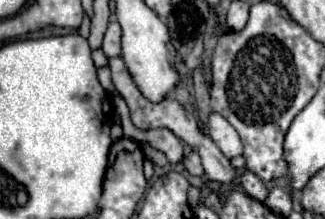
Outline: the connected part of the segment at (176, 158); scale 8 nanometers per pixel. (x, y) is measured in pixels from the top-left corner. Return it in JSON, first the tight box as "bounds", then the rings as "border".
{"bounds":[124,127,184,165],"border":[[[124,127],[124,133],[126,135],[130,133],[128,135],[130,139],[138,137],[138,141],[150,143],[154,149],[160,149],[168,157],[168,161],[172,165],[176,165],[176,163],[182,161],[182,151],[184,151],[182,141],[170,129],[148,129],[148,131],[140,131],[136,127],[130,127],[130,131],[128,131],[128,127]]]}

